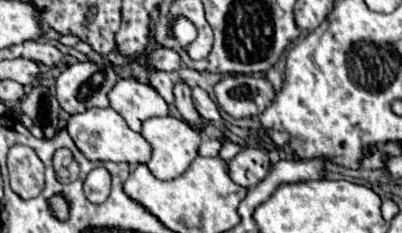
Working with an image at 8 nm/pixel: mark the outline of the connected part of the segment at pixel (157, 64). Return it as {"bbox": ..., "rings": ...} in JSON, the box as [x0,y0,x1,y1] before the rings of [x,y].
{"bbox":[145,48,180,72],"rings":[[[159,48],[145,55],[146,64],[150,68],[162,70],[162,72],[176,72],[180,64],[180,56],[172,49]]]}

